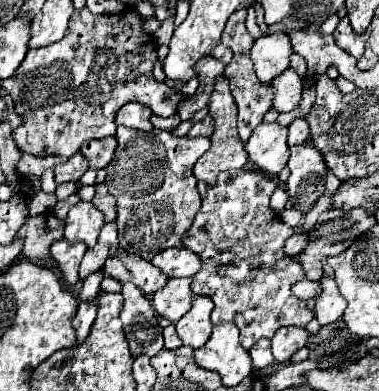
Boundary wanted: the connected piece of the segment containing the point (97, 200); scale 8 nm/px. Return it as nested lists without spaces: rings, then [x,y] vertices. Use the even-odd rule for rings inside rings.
[[[101,182],[101,184],[95,184],[95,198],[93,198],[93,206],[95,206],[97,210],[101,210],[101,212],[103,212],[103,216],[105,216],[105,222],[109,222],[109,220],[115,220],[115,216],[117,216],[115,196],[111,196],[111,194],[109,194],[109,190],[107,190],[105,182]]]

